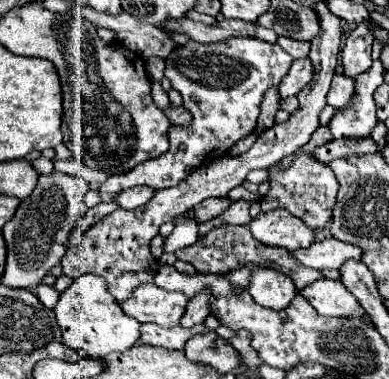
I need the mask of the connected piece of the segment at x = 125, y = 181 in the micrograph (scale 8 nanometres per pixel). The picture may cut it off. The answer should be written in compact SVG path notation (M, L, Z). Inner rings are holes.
M233 37L227 41L219 43L199 43L199 41L187 41L183 47L177 47L167 59L165 59L165 75L171 79L173 89L177 89L183 97L183 107L191 113L191 125L179 127L171 125L169 127L169 149L157 159L151 159L147 163L141 163L135 167L135 171L129 171L127 175L115 175L109 177L101 185L101 201L111 201L115 195L123 189L135 187L135 185L145 185L151 189L161 189L161 187L173 187L181 179L185 179L191 171L199 169L201 165L223 157L239 139L247 137L253 133L257 117L259 117L259 103L263 99L263 93L271 85L279 85L281 79L287 75L293 59L287 55L277 43L265 43L253 37Z

